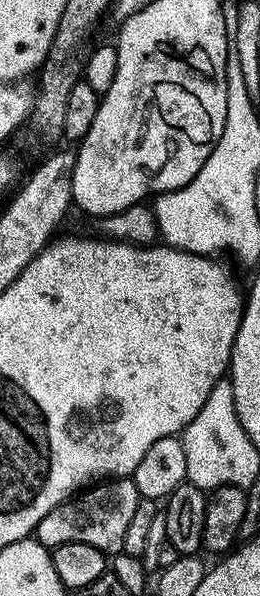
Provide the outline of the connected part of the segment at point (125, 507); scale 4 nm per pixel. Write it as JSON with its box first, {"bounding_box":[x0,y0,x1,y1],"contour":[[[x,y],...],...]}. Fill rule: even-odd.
{"bounding_box":[36,478,140,554],"contour":[[[110,478],[95,483],[48,510],[48,514],[40,518],[36,538],[51,550],[64,542],[85,542],[87,546],[96,546],[96,550],[107,554],[121,553],[124,534],[136,515],[139,503],[140,495],[132,478]]]}

